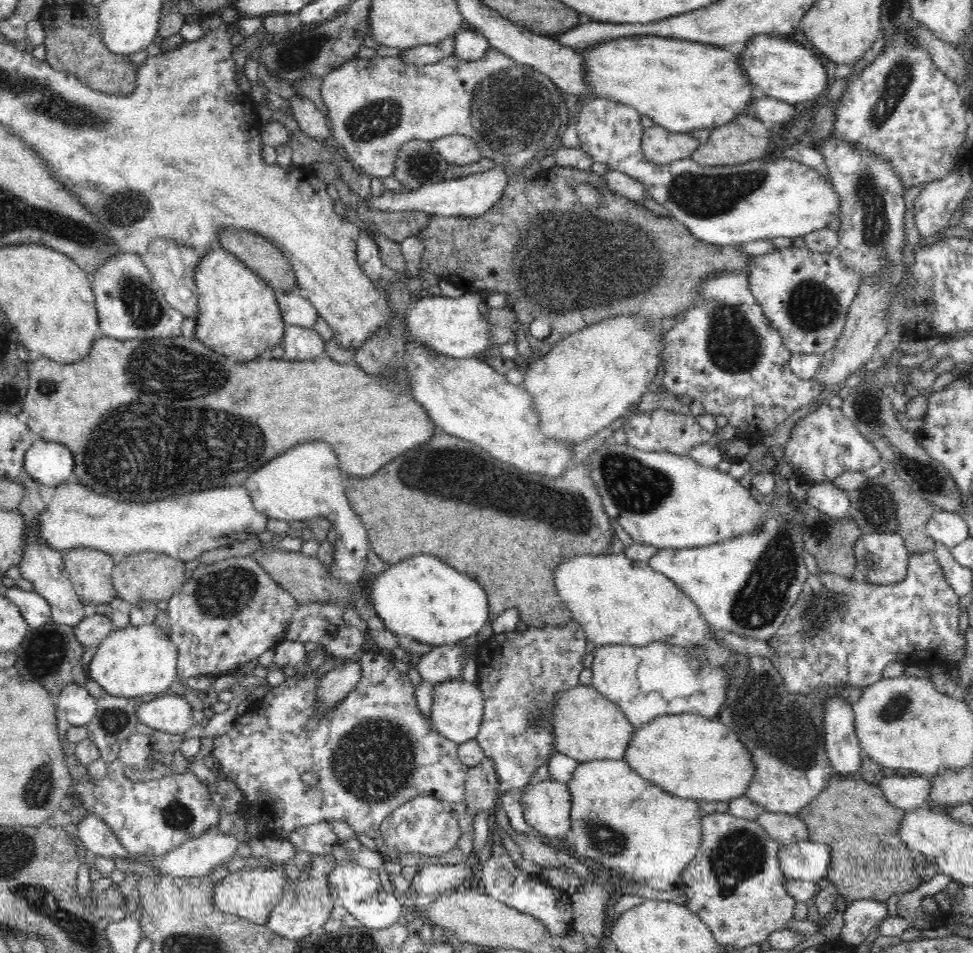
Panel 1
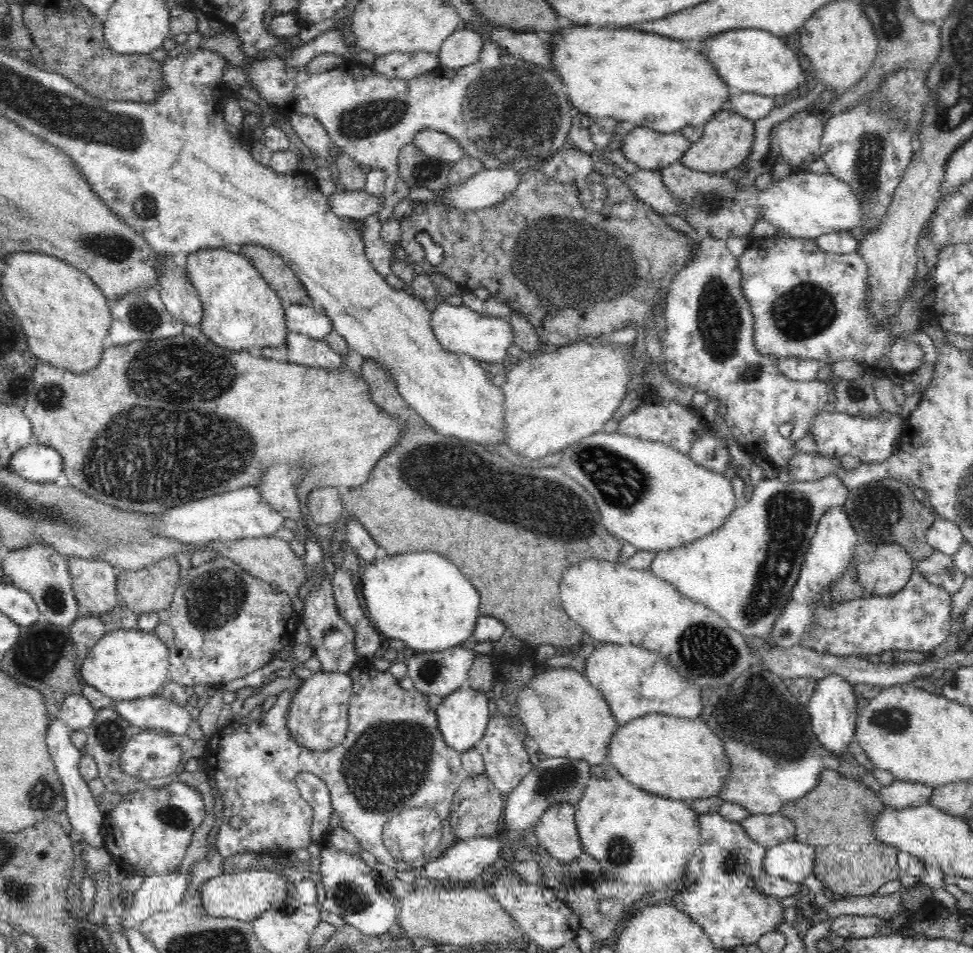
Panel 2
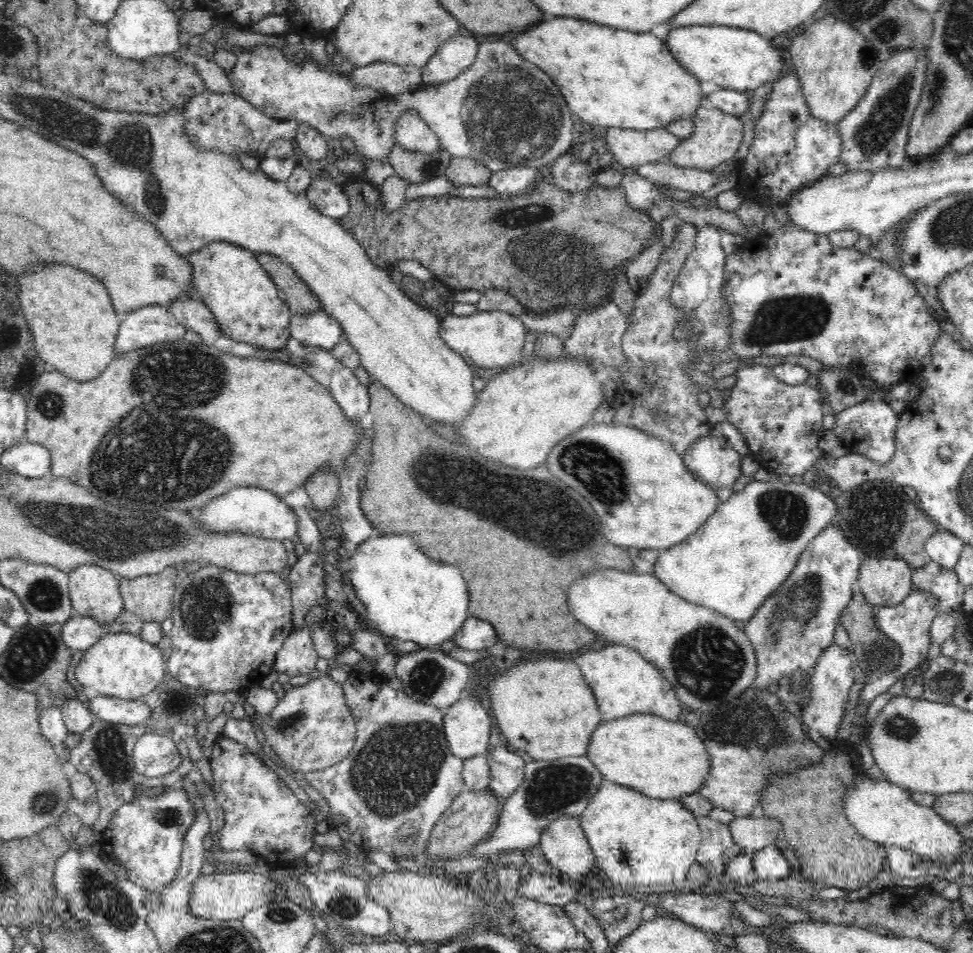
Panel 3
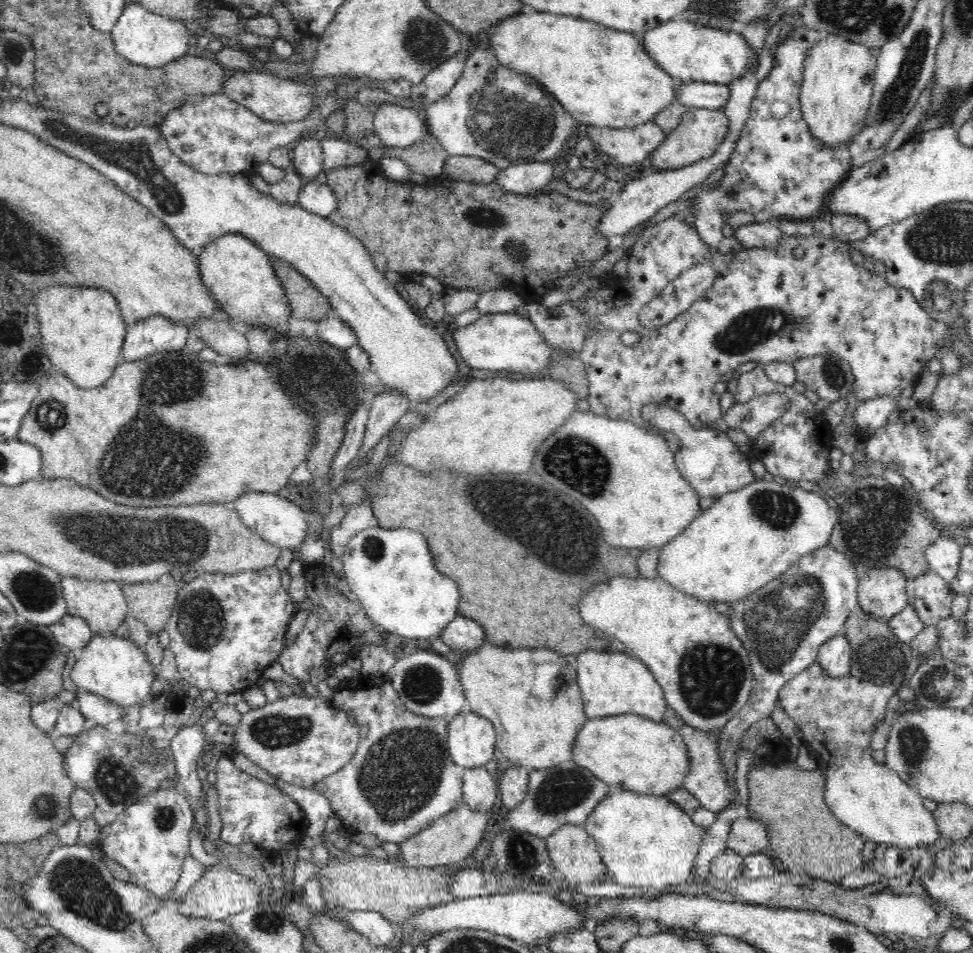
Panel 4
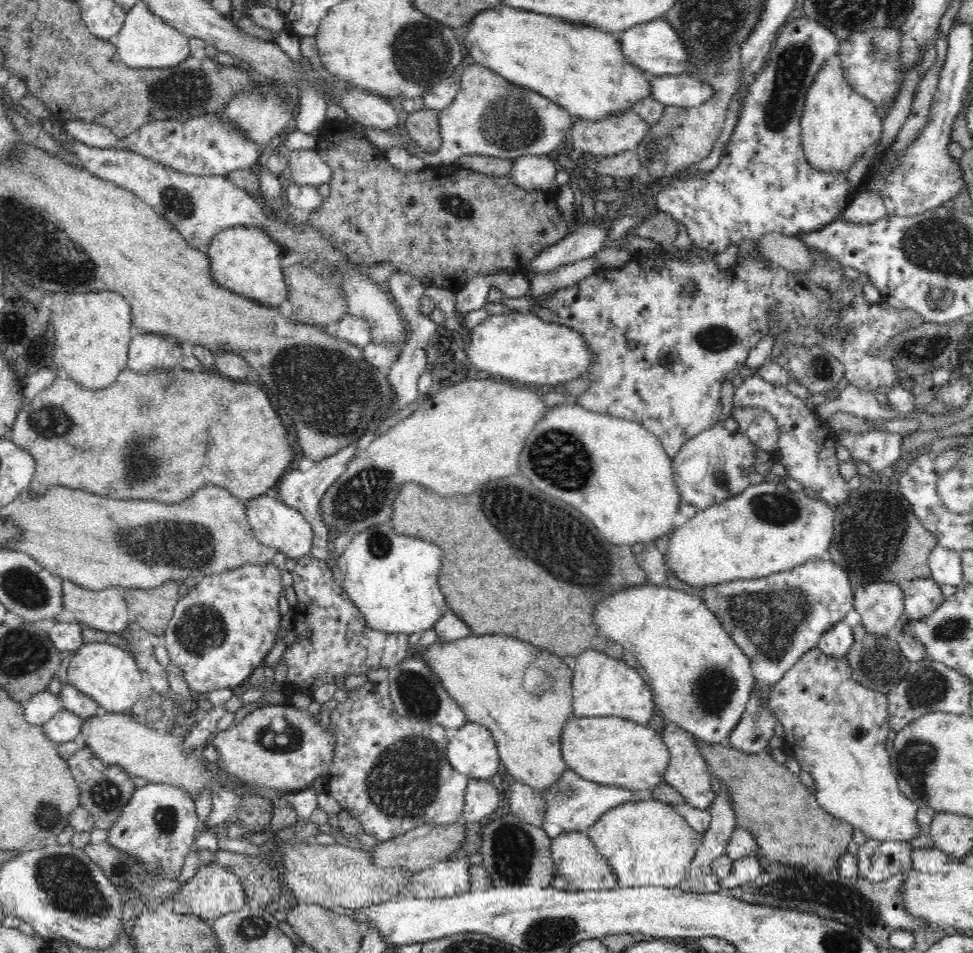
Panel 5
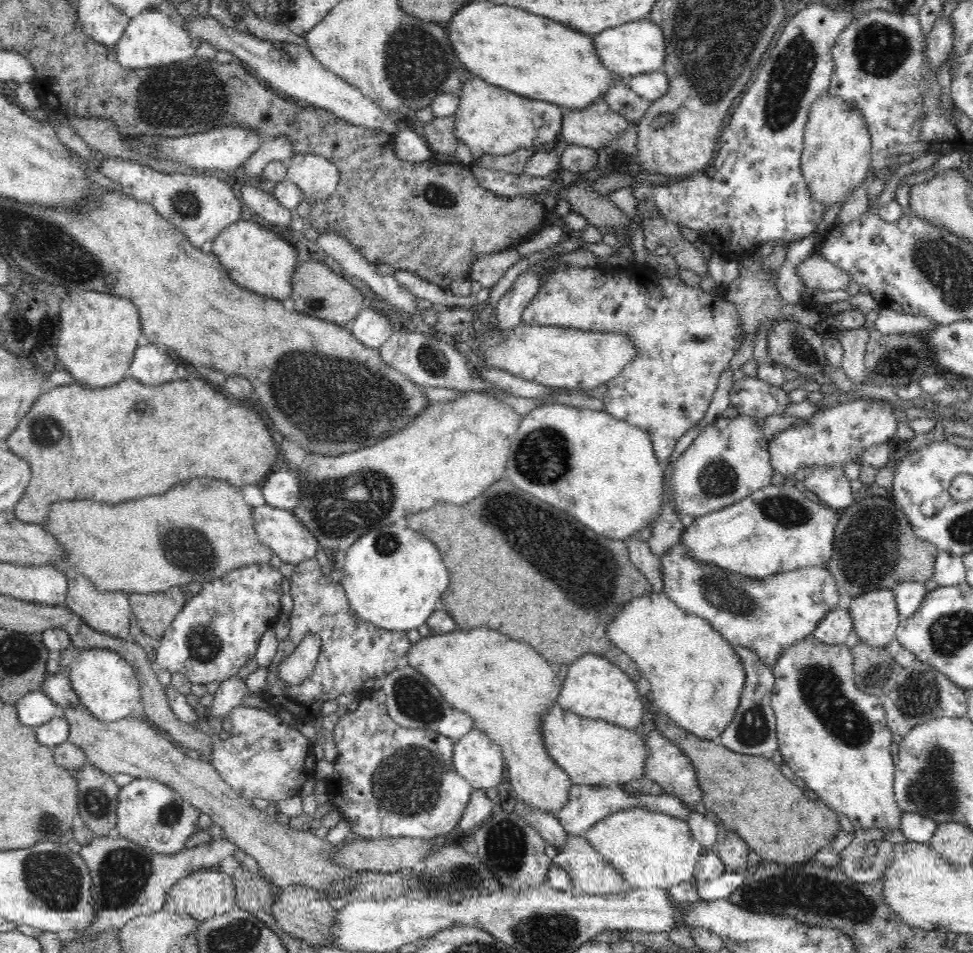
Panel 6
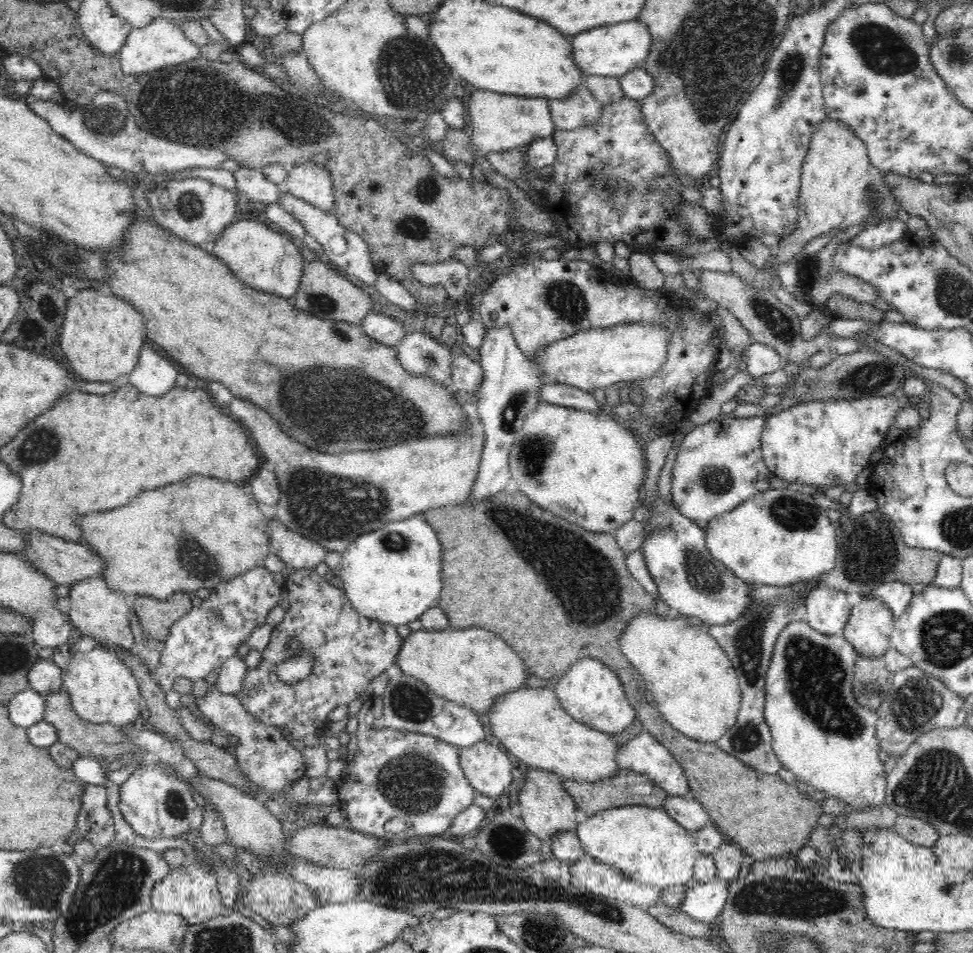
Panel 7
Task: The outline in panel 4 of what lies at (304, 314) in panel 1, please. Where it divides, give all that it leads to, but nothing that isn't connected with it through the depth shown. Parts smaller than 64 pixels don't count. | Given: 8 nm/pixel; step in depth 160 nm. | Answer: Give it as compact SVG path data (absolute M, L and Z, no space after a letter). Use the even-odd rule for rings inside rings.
M332 309L321 321L317 322L317 335L322 342L327 342L329 345L348 350L348 347L354 346L357 343L356 333L352 327L344 322Z

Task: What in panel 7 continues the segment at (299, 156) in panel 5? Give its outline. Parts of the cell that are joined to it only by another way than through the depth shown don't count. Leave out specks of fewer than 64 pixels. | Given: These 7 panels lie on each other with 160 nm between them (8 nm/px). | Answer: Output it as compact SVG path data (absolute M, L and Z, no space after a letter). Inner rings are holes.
M312 161L293 166L283 189L324 212L335 212L334 185L326 167Z

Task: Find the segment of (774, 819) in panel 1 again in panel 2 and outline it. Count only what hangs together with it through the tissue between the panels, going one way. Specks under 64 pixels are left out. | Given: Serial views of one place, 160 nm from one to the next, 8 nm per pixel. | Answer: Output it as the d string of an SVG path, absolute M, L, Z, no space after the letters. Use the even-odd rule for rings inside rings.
M782 813L768 815L748 815L741 820L742 829L748 837L760 846L776 846L783 842L794 841L794 823Z

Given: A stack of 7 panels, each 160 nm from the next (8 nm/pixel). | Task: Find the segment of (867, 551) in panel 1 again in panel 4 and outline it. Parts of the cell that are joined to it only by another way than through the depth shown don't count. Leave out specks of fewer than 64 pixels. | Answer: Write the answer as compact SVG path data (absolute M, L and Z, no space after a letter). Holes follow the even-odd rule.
M896 567L872 568L864 576L860 574L858 586L858 604L862 611L870 615L872 619L890 622L892 617L900 614L905 606L908 606L908 594L906 593L907 579L902 571Z

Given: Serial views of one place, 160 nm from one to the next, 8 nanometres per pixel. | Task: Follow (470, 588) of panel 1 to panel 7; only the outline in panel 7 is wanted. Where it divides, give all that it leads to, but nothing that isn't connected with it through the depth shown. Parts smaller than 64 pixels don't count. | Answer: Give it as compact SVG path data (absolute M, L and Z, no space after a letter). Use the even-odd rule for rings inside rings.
M426 512L413 515L412 518L388 522L366 534L360 534L353 540L346 550L341 552L339 562L340 579L344 581L344 592L353 604L353 607L369 619L389 623L394 626L410 624L418 620L426 610L436 606L438 596L442 590L442 550L436 531L429 526Z

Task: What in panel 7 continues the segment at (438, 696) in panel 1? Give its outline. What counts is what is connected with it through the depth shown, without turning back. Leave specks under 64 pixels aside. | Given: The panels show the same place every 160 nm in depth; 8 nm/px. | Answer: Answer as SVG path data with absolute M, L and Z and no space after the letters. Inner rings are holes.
M477 742L459 751L459 763L473 789L488 798L498 798L512 782L513 763L500 746Z

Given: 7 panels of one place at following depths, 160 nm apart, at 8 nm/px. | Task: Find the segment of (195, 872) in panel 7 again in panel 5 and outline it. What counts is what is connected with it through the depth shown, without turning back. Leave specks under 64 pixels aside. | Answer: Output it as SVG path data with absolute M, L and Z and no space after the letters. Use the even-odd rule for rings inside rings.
M214 862L211 865L201 865L192 878L180 883L178 890L173 894L171 909L176 914L196 915L204 921L209 921L240 910L244 901L244 886L238 876Z

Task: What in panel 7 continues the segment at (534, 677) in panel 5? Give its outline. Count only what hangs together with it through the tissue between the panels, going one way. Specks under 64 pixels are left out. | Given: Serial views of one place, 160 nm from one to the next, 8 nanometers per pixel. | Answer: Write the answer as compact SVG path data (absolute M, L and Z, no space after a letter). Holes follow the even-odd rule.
M449 626L440 631L428 631L422 628L412 631L402 640L400 652L396 656L396 664L402 673L421 680L438 696L444 696L456 704L468 706L478 715L486 715L489 712L490 704L494 702L496 696L500 697L507 692L526 686L524 682L531 675L528 668L524 666L524 662L518 658L518 654L502 638L482 628L460 630ZM530 768L527 773L527 781L519 794L521 817L525 822L528 832L534 834L540 840L550 842L553 836L568 832L576 832L577 806L576 801L568 794L557 779L550 776L550 772Z

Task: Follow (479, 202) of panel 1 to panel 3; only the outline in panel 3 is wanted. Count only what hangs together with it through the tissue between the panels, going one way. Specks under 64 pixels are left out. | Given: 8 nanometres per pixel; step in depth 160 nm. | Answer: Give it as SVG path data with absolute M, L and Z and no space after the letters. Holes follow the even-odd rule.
M526 164L496 171L489 185L503 197L518 196L540 180L540 169ZM318 173L314 174L305 193L310 206L324 216L338 219L350 210L348 195L342 191L340 183Z

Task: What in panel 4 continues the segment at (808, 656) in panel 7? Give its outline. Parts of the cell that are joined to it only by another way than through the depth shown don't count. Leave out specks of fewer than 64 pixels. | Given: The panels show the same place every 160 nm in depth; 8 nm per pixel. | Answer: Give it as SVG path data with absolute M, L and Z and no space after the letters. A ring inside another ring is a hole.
M817 660L806 670L796 674L782 687L777 704L800 728L802 744L816 752L818 771L824 775L824 802L832 814L861 837L880 844L891 844L898 848L916 848L934 844L940 833L936 827L933 812L923 805L923 799L910 788L896 772L878 762L873 755L872 734L882 724L886 716L886 705L897 691L896 685L882 686L859 679L852 674L830 676Z

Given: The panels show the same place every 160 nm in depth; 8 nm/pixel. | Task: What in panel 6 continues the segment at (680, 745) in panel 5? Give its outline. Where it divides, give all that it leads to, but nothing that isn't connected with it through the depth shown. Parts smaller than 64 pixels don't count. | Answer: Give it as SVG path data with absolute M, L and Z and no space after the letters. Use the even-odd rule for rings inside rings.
M654 729L644 737L644 745L648 747L648 756L644 762L644 774L649 779L658 783L665 793L677 796L684 804L696 812L706 814L702 802L702 791L696 778L696 771L690 759L682 753L680 747L664 737L660 731Z

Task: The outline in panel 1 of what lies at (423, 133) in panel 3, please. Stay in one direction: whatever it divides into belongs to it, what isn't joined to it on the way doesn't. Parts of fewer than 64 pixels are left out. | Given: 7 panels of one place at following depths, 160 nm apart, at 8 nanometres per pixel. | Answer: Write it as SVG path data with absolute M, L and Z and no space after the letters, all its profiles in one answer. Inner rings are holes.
M464 135L440 136L429 142L432 149L442 155L450 165L464 166L482 158L476 143Z

